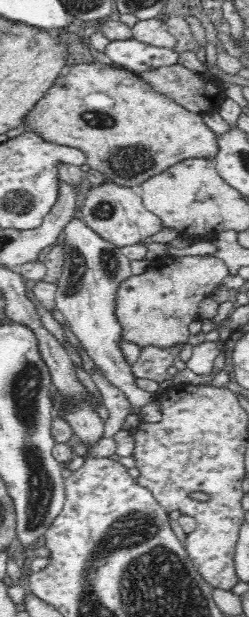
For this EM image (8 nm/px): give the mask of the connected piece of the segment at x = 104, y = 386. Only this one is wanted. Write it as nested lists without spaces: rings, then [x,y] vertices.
[[[93,370],[90,375],[101,392],[109,413],[107,421],[104,422],[103,438],[112,438],[119,430],[123,430],[125,418],[133,412],[126,394],[119,387],[111,384],[101,372]]]

